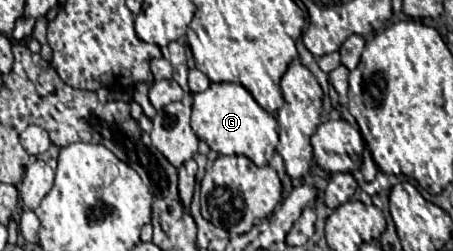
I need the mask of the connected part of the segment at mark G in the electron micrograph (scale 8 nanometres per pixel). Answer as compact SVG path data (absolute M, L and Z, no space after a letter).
M211 84L205 92L193 94L193 114L191 128L199 140L205 140L211 150L219 154L241 154L251 158L257 166L265 166L275 154L279 142L277 120L273 114L265 112L251 92L241 84Z

